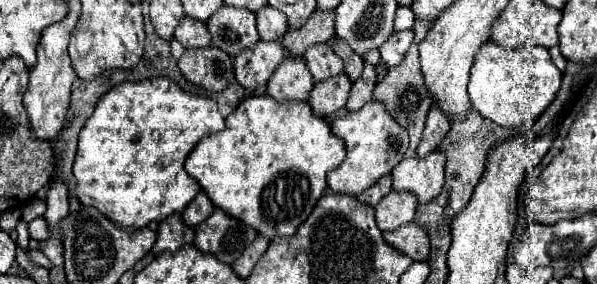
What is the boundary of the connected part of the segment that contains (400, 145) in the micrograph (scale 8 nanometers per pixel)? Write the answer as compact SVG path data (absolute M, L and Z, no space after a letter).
M371 100L361 110L349 112L343 118L331 122L331 132L345 142L347 156L345 160L327 174L329 190L335 194L351 194L359 196L363 190L373 186L381 176L389 174L401 160L407 150L409 138L407 132L389 116L383 104Z

